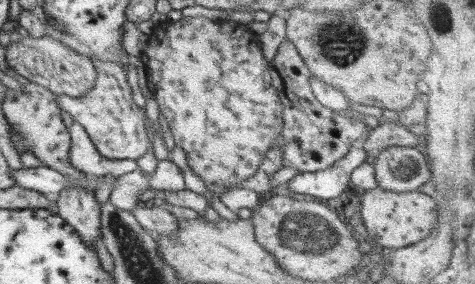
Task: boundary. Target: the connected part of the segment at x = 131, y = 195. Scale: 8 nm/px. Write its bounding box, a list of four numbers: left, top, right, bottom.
[109,170,149,211]

